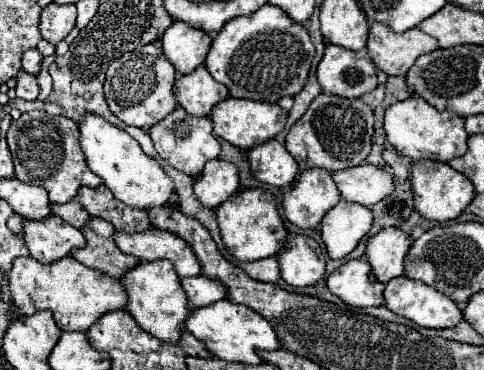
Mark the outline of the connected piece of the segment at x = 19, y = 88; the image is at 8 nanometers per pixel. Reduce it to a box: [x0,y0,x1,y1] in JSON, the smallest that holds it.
[16,70,40,100]

